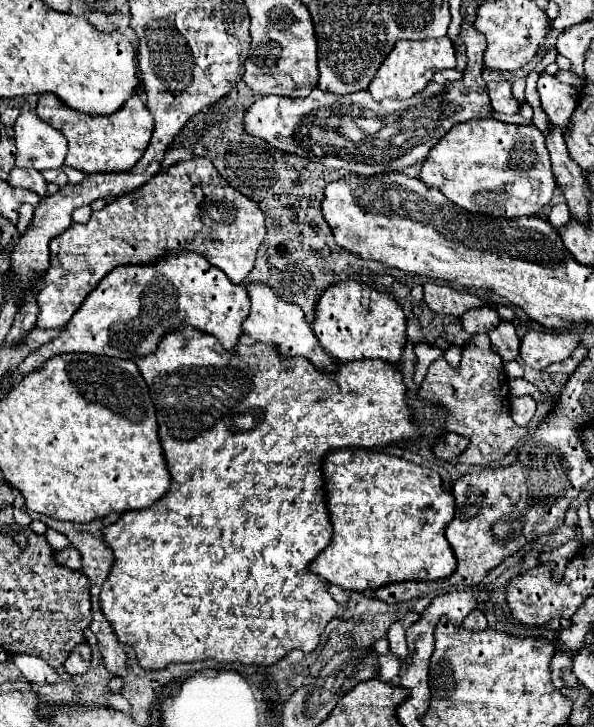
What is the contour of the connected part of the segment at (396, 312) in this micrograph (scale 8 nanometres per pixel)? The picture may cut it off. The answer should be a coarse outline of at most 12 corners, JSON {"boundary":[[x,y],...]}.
{"boundary":[[364,283],[330,285],[312,331],[338,363],[396,365],[406,317]]}

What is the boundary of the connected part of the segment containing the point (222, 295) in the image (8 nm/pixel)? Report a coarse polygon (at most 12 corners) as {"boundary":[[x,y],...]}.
{"boundary":[[198,253],[116,267],[66,329],[58,353],[136,361],[194,327],[232,353],[244,285]]}

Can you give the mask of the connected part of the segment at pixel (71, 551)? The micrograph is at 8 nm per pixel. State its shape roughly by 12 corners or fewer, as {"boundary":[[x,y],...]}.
{"boundary":[[72,545],[56,551],[60,565],[78,571],[80,553]]}

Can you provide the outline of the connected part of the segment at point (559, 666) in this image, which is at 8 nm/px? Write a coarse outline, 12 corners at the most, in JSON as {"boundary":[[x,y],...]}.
{"boundary":[[558,651],[551,661],[551,680],[560,690],[563,671],[572,670],[576,653]]}

